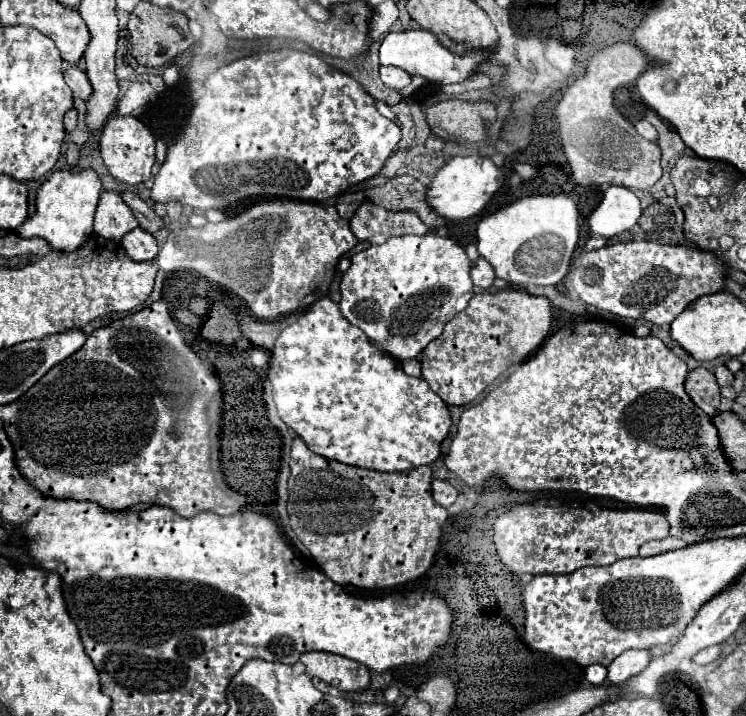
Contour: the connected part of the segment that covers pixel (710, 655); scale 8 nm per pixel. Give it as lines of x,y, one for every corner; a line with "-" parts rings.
710,646
710,648
704,648
700,650
700,654
694,656
694,662
698,666
708,666
708,664
714,664
722,654
722,646

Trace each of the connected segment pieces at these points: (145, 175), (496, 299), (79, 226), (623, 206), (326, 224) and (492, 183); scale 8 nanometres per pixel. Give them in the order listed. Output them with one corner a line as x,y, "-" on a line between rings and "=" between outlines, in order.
116,115
110,118
100,138
100,152
108,172
122,184
134,186
148,180
154,164
154,134
141,120
132,116
=
510,288
480,292
456,320
446,323
440,340
432,340
432,344
424,348
420,356
422,378
446,404
466,406
510,366
534,354
548,336
550,324
552,308
542,296
530,296
=
56,170
36,192
36,212
24,220
16,230
22,238
44,238
52,248
62,252
72,252
92,234
94,212
98,206
102,184
98,174
88,170
=
610,186
604,192
602,204
588,216
592,236
614,238
636,226
642,214
638,196
624,186
=
270,200
260,202
220,224
172,230
164,246
160,248
156,264
166,272
194,270
202,274
208,282
220,284
238,294
240,298
244,298
244,302
258,320
278,320
284,314
308,308
318,298
322,298
334,280
338,258
344,252
352,250
356,244
358,240
350,232
348,222
338,216
334,206
328,208
298,200
=
454,156
432,178
426,192
426,204
444,220
468,220
488,204
488,200
502,186
502,182
504,182
504,172
496,168
490,158

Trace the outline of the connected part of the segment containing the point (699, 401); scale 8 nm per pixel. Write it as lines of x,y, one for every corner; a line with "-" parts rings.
696,368
688,374
686,380
686,392
694,400
696,406
700,406
706,414
714,416
720,404
720,386
716,384
714,372
706,368

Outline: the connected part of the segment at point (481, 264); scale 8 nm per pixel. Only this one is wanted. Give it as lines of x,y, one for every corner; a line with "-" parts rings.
478,258
474,264
472,264
472,270
470,270
470,276
472,276
472,282
474,282
474,286
478,286
478,288
482,288
482,290
488,290
488,288
492,288
492,284
494,284
494,278
496,278
496,274
494,274
494,268
484,260
484,258

